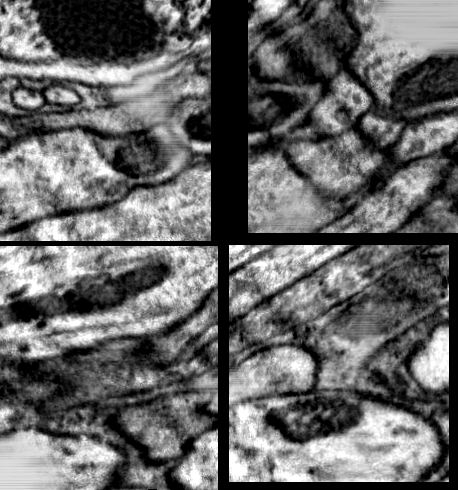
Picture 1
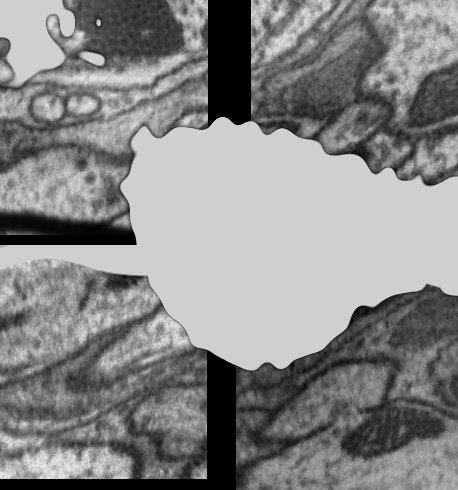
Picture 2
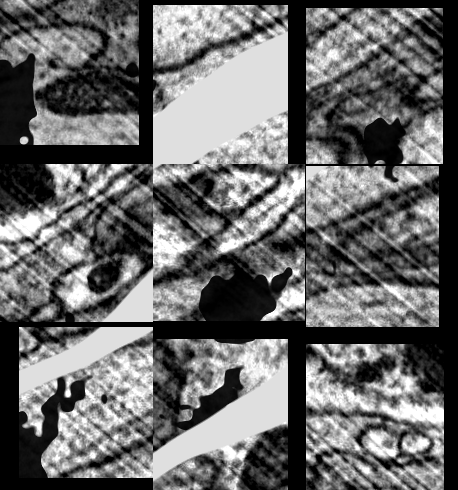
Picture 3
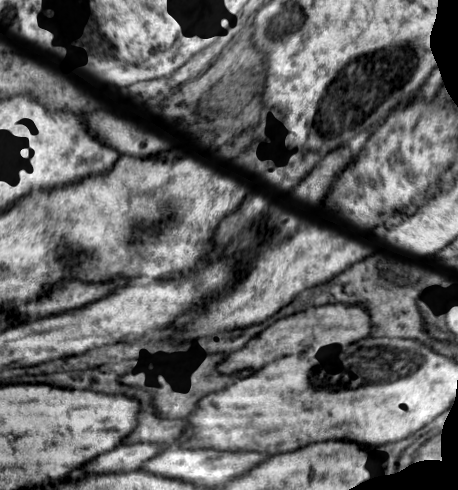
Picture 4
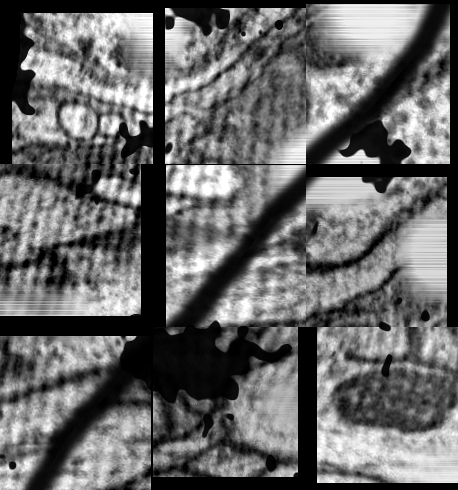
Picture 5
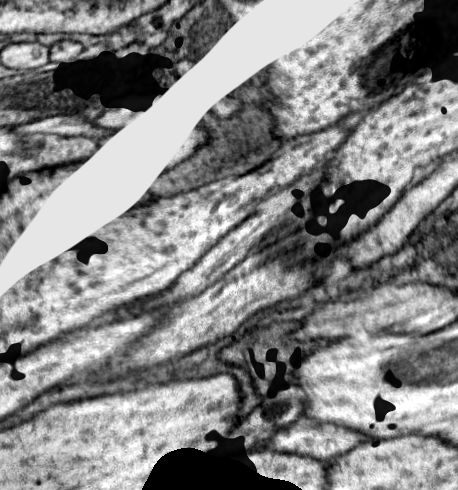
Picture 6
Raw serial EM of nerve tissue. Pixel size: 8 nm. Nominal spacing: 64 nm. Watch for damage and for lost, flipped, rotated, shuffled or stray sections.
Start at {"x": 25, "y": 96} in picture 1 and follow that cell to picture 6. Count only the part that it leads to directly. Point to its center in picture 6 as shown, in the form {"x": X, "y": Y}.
{"x": 24, "y": 57}

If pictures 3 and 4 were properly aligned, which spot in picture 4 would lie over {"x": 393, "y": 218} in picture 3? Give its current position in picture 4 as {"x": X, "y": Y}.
{"x": 19, "y": 335}

